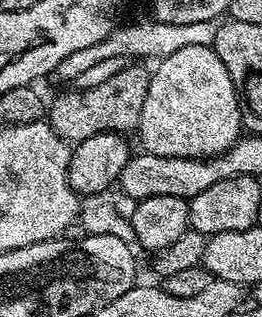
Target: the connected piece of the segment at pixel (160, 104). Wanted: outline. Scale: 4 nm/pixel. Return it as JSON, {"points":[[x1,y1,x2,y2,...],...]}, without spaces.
{"points":[[209,45,183,47,161,58,150,74,148,99,136,130,142,136,142,149,152,155,169,157,214,157,234,146,243,136,242,103,228,75,228,67,220,63,220,55]]}

